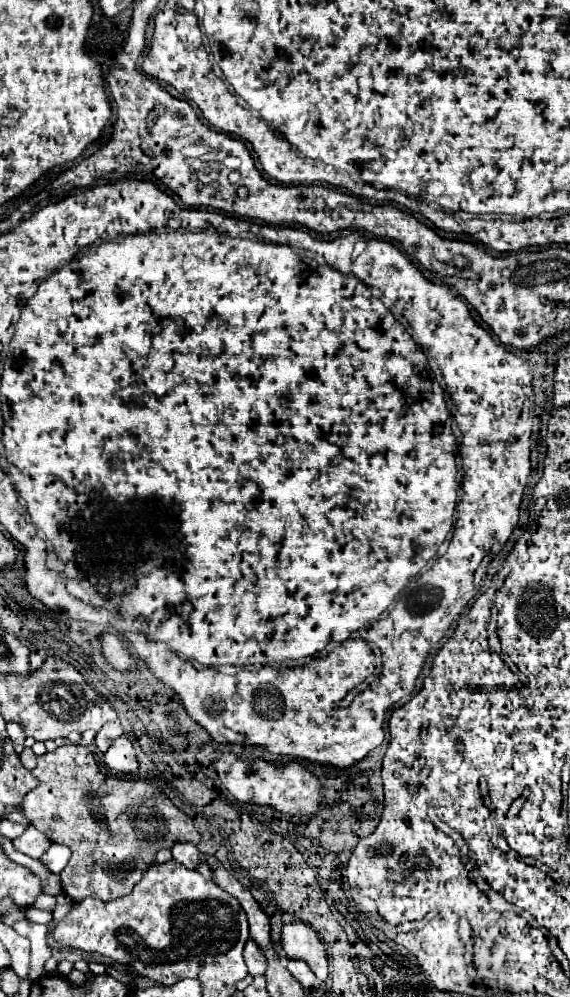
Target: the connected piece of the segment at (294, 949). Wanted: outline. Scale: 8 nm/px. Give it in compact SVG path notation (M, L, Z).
M301 921L285 923L281 929L281 945L289 959L305 961L319 981L327 979L325 945L309 925Z

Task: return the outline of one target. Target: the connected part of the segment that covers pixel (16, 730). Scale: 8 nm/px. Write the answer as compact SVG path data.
M7 723L7 733L9 739L13 741L13 747L17 753L23 751L23 741L25 741L25 733L21 731L21 727L17 727L17 723Z

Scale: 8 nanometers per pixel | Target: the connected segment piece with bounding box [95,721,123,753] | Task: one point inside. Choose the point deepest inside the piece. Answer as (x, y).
(109, 731)

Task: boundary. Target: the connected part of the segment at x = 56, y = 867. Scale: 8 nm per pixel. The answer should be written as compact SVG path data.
M53 843L53 845L51 845L51 849L43 855L43 859L41 859L41 861L43 861L43 865L45 865L51 873L61 873L61 871L65 869L65 865L67 865L69 857L71 857L69 847Z

